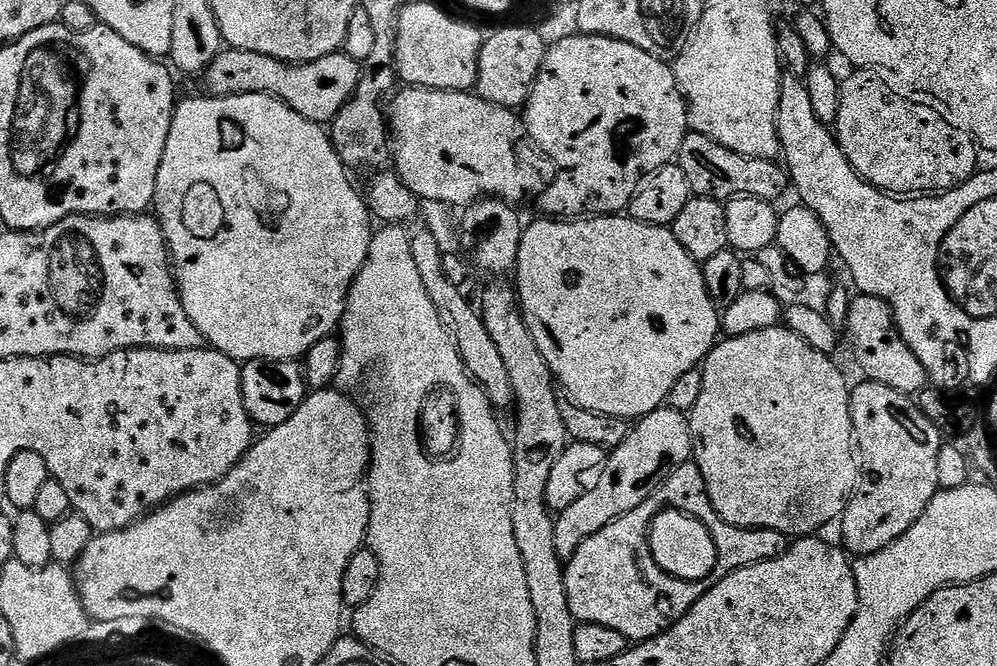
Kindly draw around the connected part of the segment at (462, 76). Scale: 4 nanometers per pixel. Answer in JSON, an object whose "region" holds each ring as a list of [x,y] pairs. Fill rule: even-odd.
{"region":[[[405,3],[400,9],[398,34],[396,35],[396,67],[405,81],[418,88],[437,88],[440,92],[472,92],[478,78],[480,47],[486,39],[472,24],[455,20],[448,12],[443,12],[436,4]]]}

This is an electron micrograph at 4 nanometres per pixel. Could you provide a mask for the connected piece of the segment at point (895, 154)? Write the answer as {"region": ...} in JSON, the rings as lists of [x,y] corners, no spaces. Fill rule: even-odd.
{"region":[[[868,70],[853,73],[840,86],[834,135],[842,154],[866,183],[889,194],[939,194],[976,175],[978,145],[967,132],[950,126],[933,108],[905,100],[887,79]]]}

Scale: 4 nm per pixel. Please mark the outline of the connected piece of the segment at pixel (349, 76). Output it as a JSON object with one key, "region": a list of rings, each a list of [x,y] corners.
{"region":[[[221,51],[220,55],[202,73],[202,81],[209,96],[241,96],[251,92],[266,92],[280,99],[308,121],[319,125],[331,123],[356,92],[363,72],[361,63],[345,52],[327,55],[313,64],[287,64],[284,60],[270,58],[266,54]]]}

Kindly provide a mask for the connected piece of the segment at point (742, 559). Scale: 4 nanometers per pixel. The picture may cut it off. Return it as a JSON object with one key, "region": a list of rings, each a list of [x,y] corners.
{"region":[[[689,462],[684,464],[681,468],[675,468],[672,471],[671,476],[664,481],[663,484],[657,488],[656,493],[651,496],[646,502],[642,502],[642,506],[638,506],[634,510],[630,510],[626,515],[619,516],[614,522],[610,522],[602,530],[598,530],[598,534],[594,534],[590,538],[586,538],[586,542],[582,542],[582,546],[578,546],[578,550],[571,556],[568,561],[566,561],[564,566],[564,585],[566,586],[566,598],[570,602],[570,610],[572,611],[572,616],[580,624],[597,624],[598,626],[606,626],[610,630],[618,630],[618,634],[622,634],[630,642],[643,642],[645,640],[653,640],[655,636],[660,636],[662,633],[668,629],[669,626],[674,625],[680,621],[680,619],[687,614],[692,607],[694,602],[698,602],[698,598],[702,598],[707,594],[709,585],[707,583],[698,580],[679,580],[674,578],[670,574],[666,574],[658,566],[658,562],[654,562],[654,554],[650,550],[650,542],[648,541],[648,531],[650,526],[654,522],[654,518],[659,514],[659,512],[664,511],[665,508],[677,508],[679,512],[691,512],[699,518],[702,523],[706,526],[706,530],[710,530],[710,534],[714,538],[716,543],[716,549],[718,550],[718,562],[716,563],[716,569],[711,574],[711,579],[717,581],[722,579],[724,576],[729,576],[734,570],[739,568],[745,568],[751,564],[757,564],[763,560],[773,560],[775,556],[780,556],[783,552],[788,550],[788,545],[790,543],[789,537],[784,536],[778,530],[766,530],[765,528],[739,528],[734,526],[730,522],[726,522],[719,514],[714,510],[714,506],[710,502],[708,497],[708,491],[706,490],[706,482],[702,478],[702,470],[698,470],[698,466],[695,462]]]}

